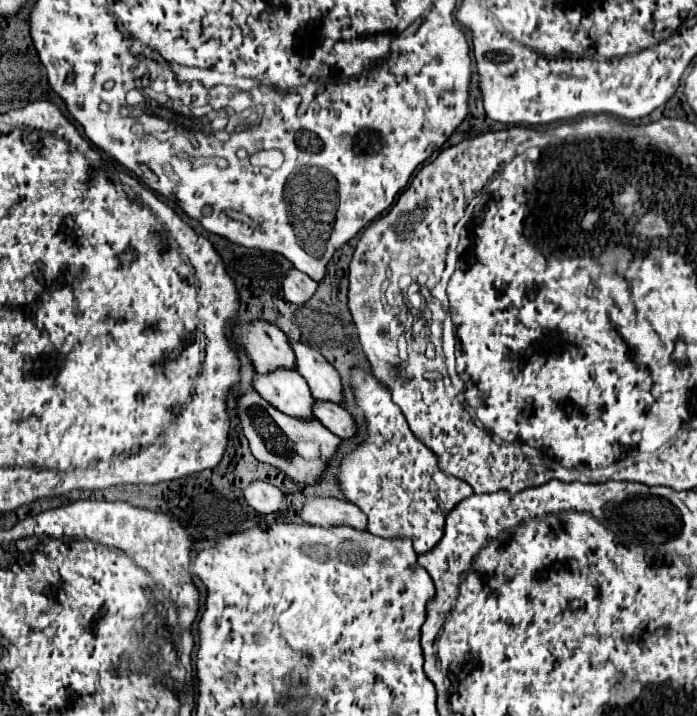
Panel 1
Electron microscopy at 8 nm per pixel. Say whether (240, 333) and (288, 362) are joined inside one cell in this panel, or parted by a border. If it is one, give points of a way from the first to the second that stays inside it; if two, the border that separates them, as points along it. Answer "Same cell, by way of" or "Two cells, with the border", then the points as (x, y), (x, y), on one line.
Same cell, by way of (263, 347)

